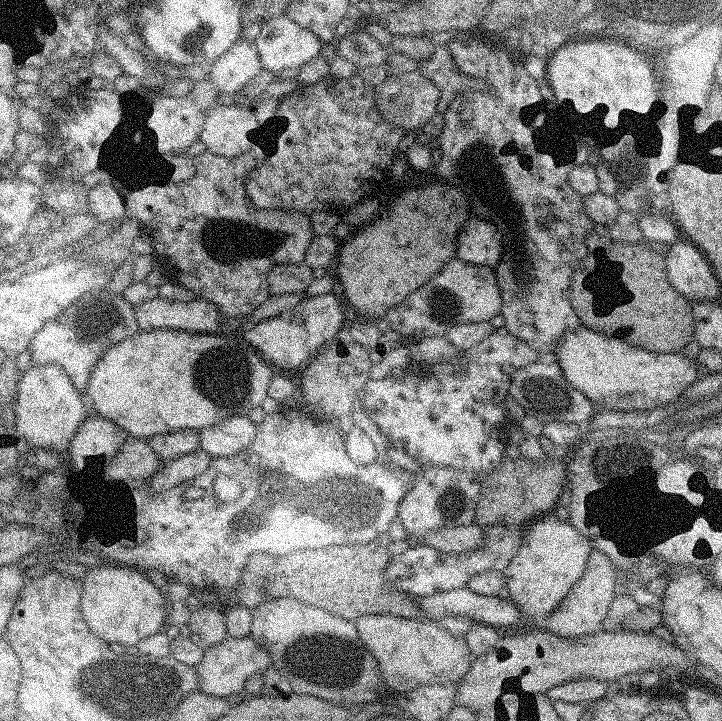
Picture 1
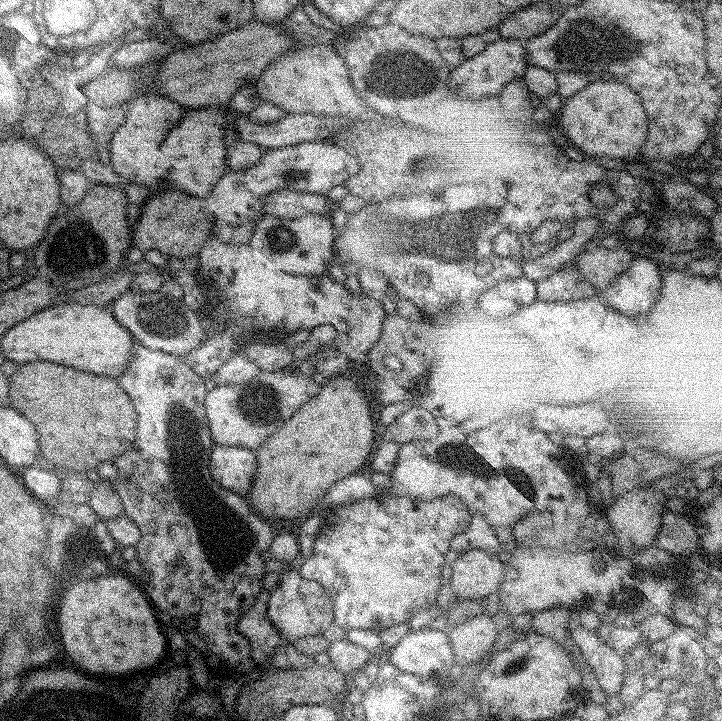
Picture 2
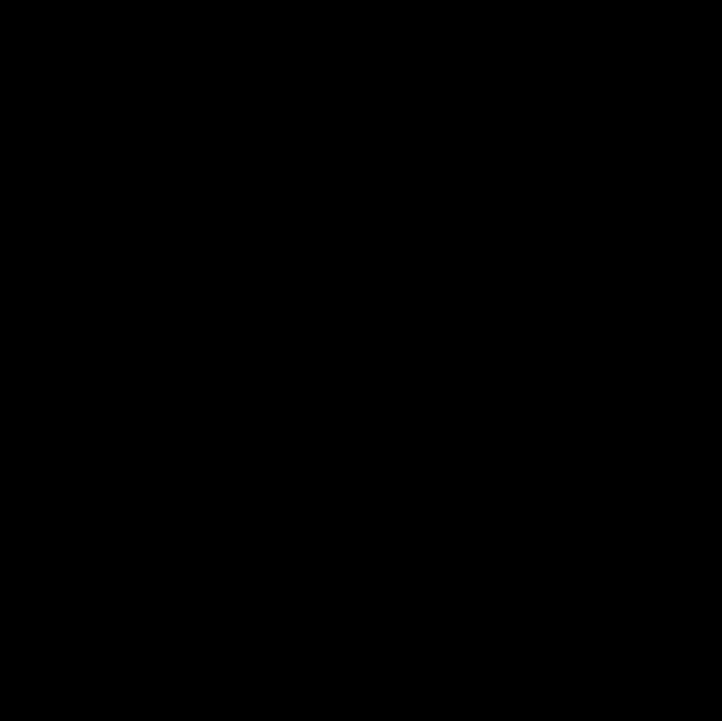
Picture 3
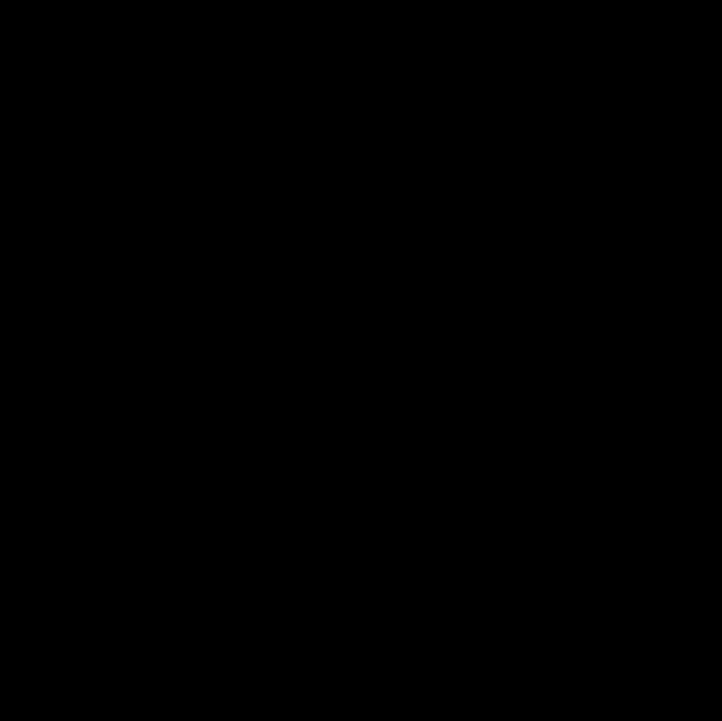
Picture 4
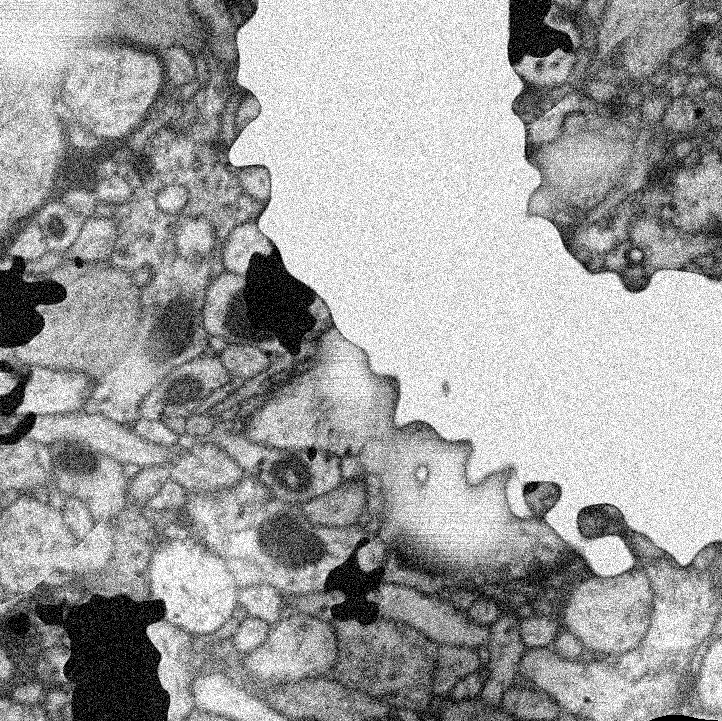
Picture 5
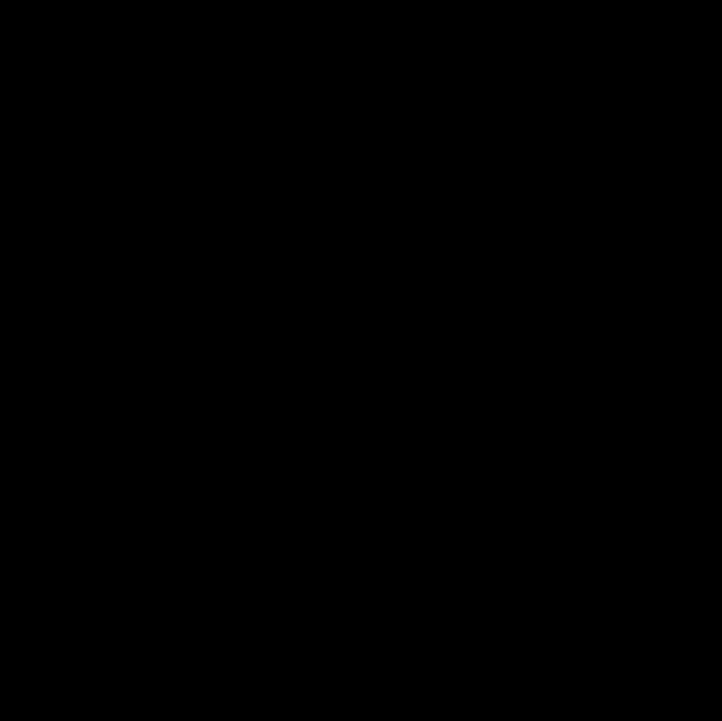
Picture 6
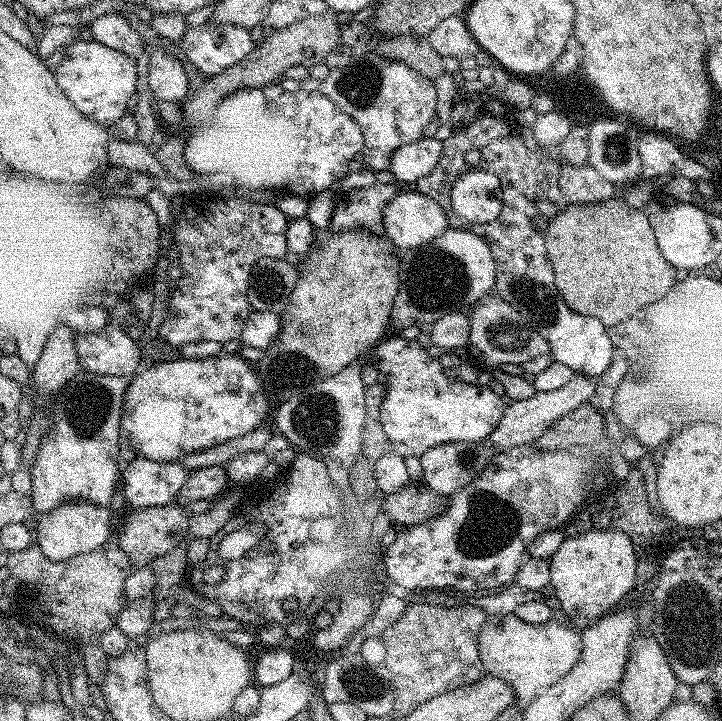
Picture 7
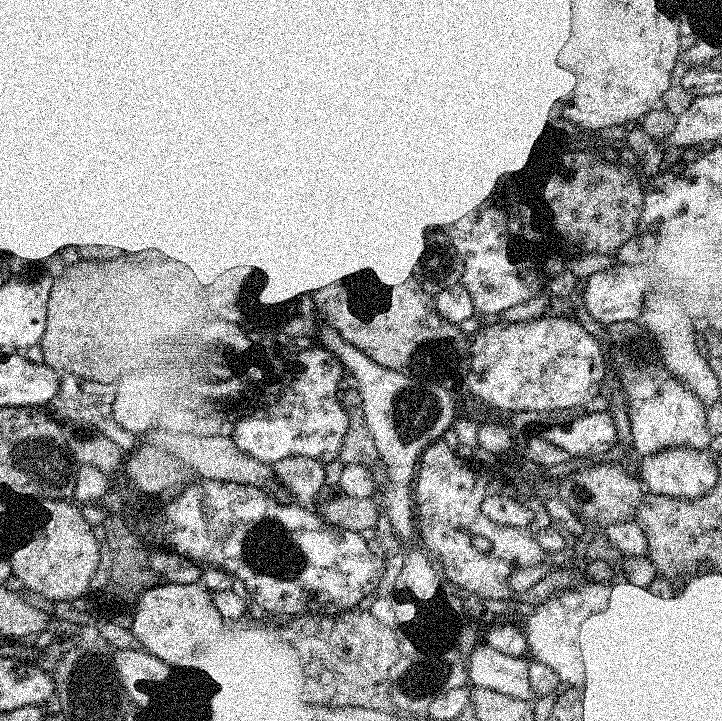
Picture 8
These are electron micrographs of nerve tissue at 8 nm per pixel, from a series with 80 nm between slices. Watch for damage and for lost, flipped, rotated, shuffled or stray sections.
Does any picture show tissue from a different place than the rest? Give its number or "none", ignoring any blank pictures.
none

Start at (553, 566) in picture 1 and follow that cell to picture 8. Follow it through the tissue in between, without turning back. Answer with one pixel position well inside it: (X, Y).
(178, 623)

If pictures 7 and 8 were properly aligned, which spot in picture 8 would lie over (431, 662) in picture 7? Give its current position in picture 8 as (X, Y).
(357, 670)

